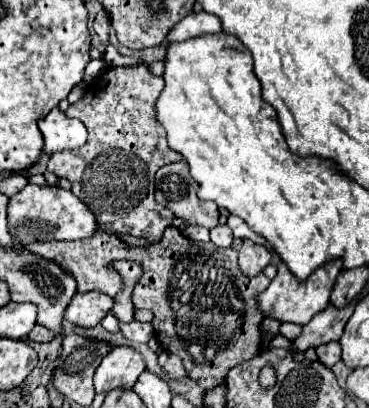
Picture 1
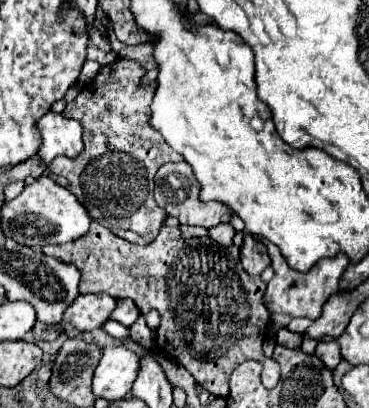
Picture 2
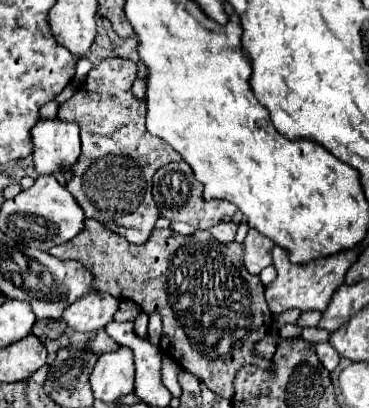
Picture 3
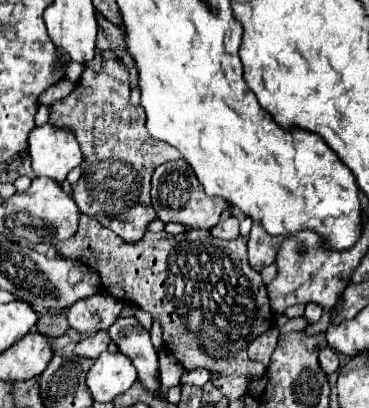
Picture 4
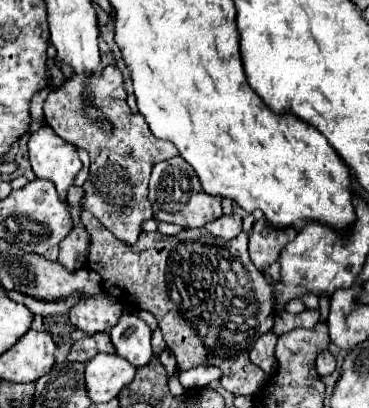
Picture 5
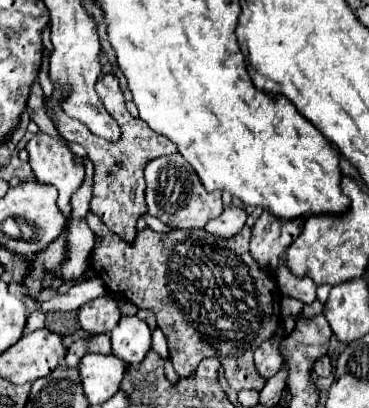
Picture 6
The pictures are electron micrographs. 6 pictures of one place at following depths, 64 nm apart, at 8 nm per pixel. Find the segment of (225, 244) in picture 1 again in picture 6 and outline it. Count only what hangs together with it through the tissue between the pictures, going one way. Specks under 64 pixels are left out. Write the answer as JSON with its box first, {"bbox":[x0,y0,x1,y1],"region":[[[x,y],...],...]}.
{"bbox":[204,206,246,238],"region":[[[230,206],[222,212],[222,216],[218,216],[216,220],[210,220],[204,230],[218,236],[218,238],[232,238],[236,236],[236,232],[240,232],[244,228],[246,222],[246,212],[242,208]]]}

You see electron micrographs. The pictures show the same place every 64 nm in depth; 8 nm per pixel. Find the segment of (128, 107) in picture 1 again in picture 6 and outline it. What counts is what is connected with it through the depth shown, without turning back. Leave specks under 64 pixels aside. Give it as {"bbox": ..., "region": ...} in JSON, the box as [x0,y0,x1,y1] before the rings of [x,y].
{"bbox":[50,74,176,242],"region":[[[104,74],[96,82],[96,92],[98,92],[104,108],[118,122],[118,126],[122,130],[120,140],[112,142],[110,150],[108,150],[108,140],[92,136],[92,132],[84,124],[80,124],[78,120],[72,120],[64,110],[60,110],[60,88],[56,88],[54,94],[50,96],[50,110],[52,110],[52,122],[54,122],[56,130],[62,134],[62,138],[68,142],[76,142],[76,144],[84,146],[88,152],[88,158],[94,164],[94,186],[92,186],[90,212],[100,216],[102,222],[114,234],[122,236],[122,240],[132,242],[136,238],[136,232],[138,232],[136,230],[138,218],[142,218],[148,212],[146,202],[144,202],[144,190],[146,190],[144,168],[154,158],[174,154],[176,144],[172,144],[168,138],[156,134],[156,132],[152,132],[152,128],[148,128],[148,124],[144,124],[144,120],[130,116],[118,84],[120,82],[114,74]]]}

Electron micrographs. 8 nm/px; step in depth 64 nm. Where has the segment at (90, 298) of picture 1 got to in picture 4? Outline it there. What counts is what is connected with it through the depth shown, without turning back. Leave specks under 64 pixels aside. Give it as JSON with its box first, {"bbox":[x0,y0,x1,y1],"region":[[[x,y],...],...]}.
{"bbox":[66,294,122,334],"region":[[[94,294],[78,300],[66,310],[68,324],[80,334],[96,334],[98,330],[108,330],[112,322],[120,316],[122,300],[114,300],[108,294]]]}

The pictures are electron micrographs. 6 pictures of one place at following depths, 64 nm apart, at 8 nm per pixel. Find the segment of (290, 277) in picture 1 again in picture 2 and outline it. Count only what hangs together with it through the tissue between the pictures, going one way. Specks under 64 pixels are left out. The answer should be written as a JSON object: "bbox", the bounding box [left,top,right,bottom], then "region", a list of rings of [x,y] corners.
{"bbox":[264,240,350,320],"region":[[[264,240],[266,248],[268,248],[268,254],[272,258],[272,268],[274,268],[274,278],[268,282],[268,288],[266,288],[266,294],[264,294],[264,304],[268,308],[268,312],[272,314],[288,314],[292,318],[310,318],[310,320],[316,320],[322,312],[322,306],[324,302],[338,292],[338,280],[344,272],[344,268],[350,264],[348,256],[346,254],[340,254],[340,256],[334,256],[334,258],[324,258],[320,260],[318,264],[314,264],[314,268],[310,272],[294,272],[284,256],[280,254],[280,250],[276,248],[276,244]]]}

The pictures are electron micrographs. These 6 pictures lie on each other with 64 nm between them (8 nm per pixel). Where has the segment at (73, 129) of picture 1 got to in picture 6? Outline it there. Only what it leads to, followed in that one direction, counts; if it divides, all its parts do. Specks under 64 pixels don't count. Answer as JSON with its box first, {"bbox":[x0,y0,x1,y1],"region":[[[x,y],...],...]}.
{"bbox":[26,132,84,218],"region":[[[38,132],[30,138],[30,142],[26,144],[26,150],[30,154],[30,166],[34,170],[34,176],[38,182],[42,184],[52,184],[58,188],[58,206],[64,212],[64,216],[70,218],[70,196],[76,192],[76,188],[82,184],[84,180],[84,160],[80,156],[76,156],[68,144],[62,138],[54,138],[48,136],[44,132]]]}

